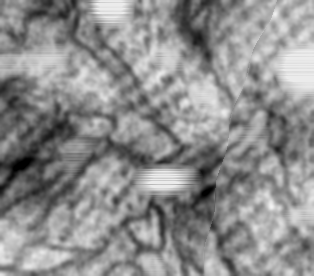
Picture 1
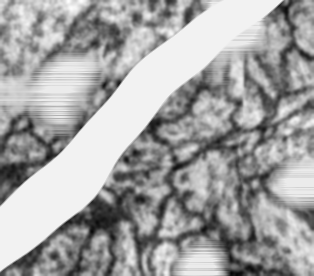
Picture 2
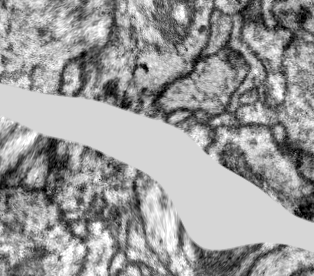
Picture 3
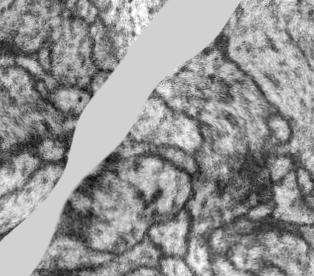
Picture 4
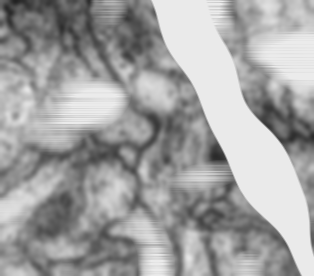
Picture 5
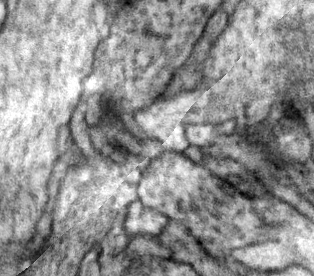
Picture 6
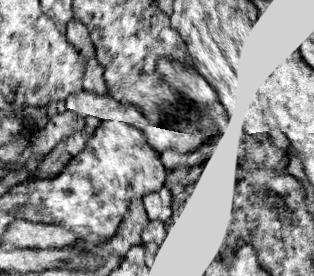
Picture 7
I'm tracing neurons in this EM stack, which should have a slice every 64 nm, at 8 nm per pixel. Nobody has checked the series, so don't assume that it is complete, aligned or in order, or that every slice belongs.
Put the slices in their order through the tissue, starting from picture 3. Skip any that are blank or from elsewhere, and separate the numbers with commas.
3, 5, 2, 4, 1, 6, 7

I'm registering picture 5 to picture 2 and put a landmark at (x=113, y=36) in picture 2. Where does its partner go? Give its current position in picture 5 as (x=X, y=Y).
(x=173, y=77)

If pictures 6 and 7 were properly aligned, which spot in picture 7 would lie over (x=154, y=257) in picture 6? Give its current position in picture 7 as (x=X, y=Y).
(x=151, y=244)

